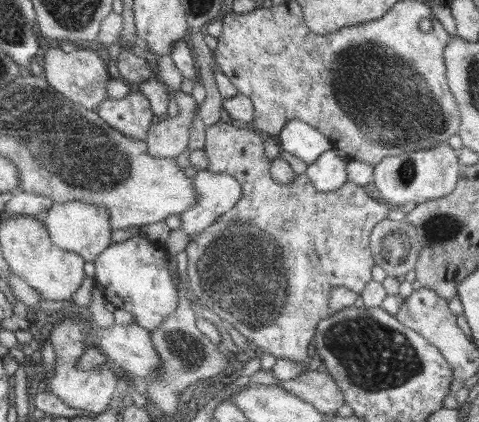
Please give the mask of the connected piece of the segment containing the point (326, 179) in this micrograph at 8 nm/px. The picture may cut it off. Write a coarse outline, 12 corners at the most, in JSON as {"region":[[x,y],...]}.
{"region":[[334,149],[304,172],[322,192],[348,181],[347,163]]}

